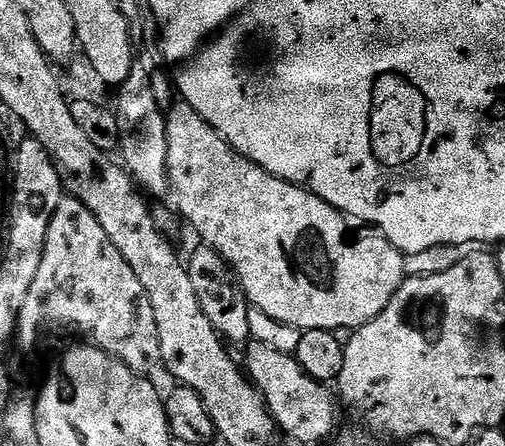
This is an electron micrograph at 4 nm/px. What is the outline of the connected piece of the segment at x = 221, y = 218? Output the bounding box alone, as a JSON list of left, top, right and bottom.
[166,101,405,332]

